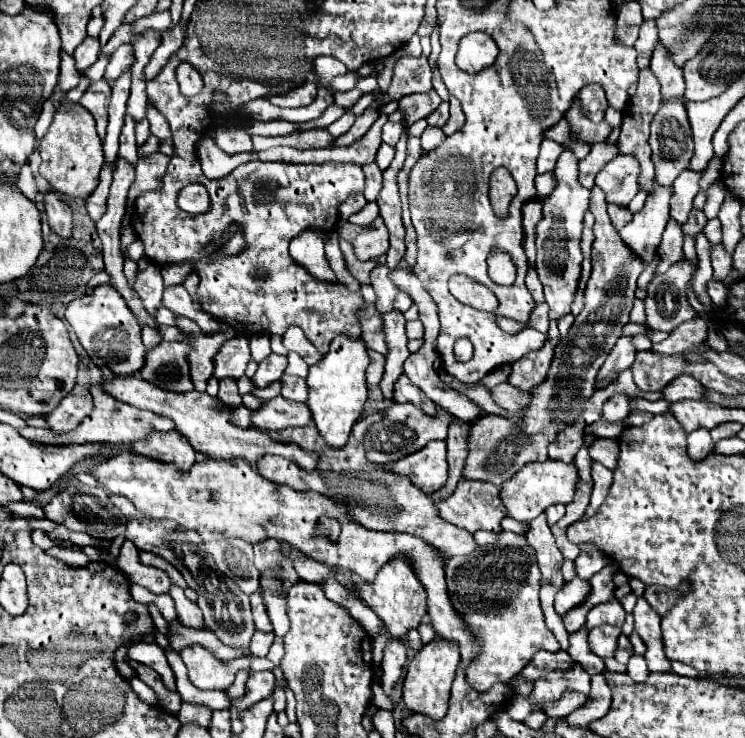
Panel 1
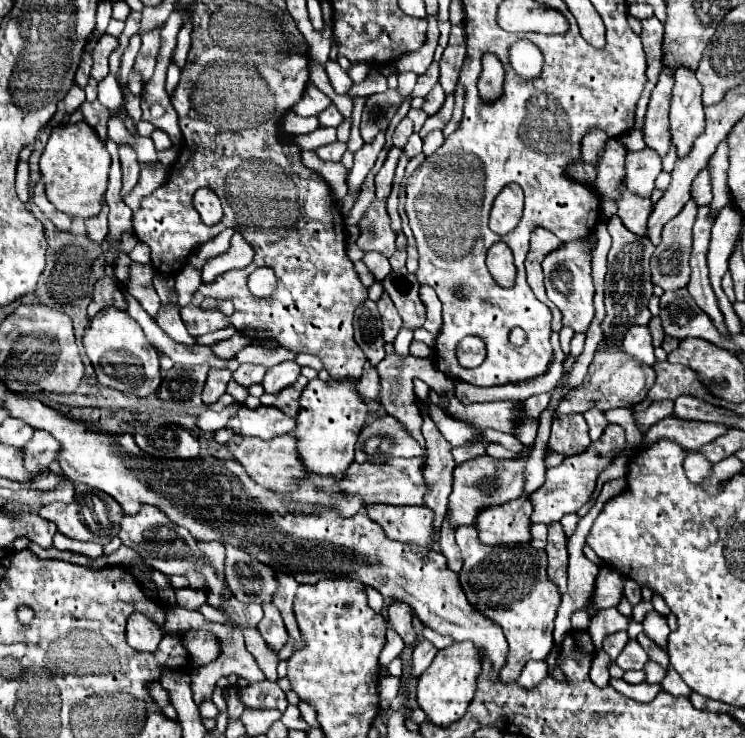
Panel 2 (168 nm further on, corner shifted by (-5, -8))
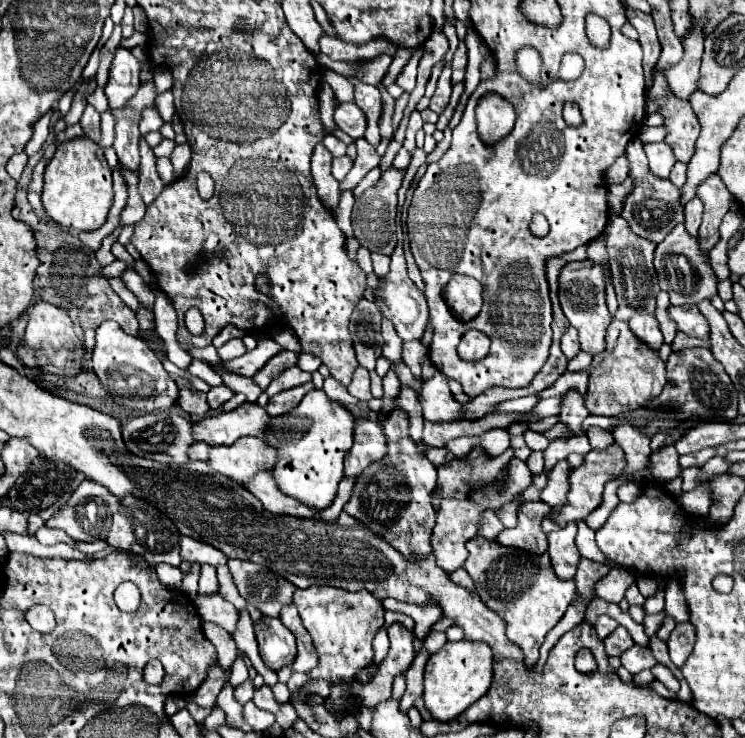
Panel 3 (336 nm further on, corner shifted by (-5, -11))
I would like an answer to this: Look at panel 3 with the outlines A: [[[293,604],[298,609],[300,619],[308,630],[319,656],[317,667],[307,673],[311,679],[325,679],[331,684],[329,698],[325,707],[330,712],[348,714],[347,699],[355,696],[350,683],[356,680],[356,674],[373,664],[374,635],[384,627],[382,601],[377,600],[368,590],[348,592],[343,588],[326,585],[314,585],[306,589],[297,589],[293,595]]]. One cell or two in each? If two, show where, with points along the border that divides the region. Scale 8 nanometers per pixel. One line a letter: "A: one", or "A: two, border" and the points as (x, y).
A: one

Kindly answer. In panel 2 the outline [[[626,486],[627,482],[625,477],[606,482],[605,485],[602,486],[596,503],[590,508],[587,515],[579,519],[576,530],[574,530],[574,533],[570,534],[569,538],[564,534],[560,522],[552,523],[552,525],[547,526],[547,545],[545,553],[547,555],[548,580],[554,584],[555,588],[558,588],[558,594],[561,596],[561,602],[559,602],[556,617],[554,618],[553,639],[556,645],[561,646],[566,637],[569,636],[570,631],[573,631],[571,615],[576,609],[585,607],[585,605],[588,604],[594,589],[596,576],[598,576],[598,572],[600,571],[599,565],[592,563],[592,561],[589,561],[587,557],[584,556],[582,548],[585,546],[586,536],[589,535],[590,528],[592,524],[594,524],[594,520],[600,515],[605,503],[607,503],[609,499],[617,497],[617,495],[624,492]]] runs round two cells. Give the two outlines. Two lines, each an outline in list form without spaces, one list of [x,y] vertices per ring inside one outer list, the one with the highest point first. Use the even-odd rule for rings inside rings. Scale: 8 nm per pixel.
[[[620,477],[618,479],[613,479],[605,483],[602,486],[600,494],[596,499],[596,503],[594,503],[593,507],[590,508],[588,514],[579,519],[579,523],[577,523],[576,530],[574,533],[570,534],[570,537],[567,538],[567,591],[564,595],[561,595],[561,602],[559,602],[558,610],[556,613],[556,617],[554,618],[554,629],[553,629],[553,639],[556,645],[561,646],[565,641],[566,637],[569,636],[570,631],[572,630],[571,624],[571,615],[576,611],[576,609],[580,609],[581,607],[585,607],[590,600],[592,595],[592,591],[594,589],[594,584],[596,582],[596,576],[598,576],[598,572],[600,571],[599,565],[596,563],[592,563],[589,561],[587,557],[584,556],[582,548],[585,546],[586,536],[590,533],[590,528],[592,524],[594,524],[594,520],[600,515],[602,509],[604,508],[605,503],[617,495],[621,494],[625,491],[625,487],[627,486],[627,482],[625,477]]]
[[[560,522],[547,526],[547,545],[545,548],[547,555],[548,580],[558,588],[559,596],[567,591],[567,536],[562,530]]]

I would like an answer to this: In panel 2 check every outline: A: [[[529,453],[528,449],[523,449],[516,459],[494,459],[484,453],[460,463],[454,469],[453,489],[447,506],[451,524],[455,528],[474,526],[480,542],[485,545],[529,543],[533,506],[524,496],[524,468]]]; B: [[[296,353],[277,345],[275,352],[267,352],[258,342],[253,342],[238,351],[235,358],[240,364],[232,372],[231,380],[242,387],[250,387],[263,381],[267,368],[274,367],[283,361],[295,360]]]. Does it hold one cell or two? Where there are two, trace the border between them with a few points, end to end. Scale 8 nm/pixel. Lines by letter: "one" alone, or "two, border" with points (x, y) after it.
A: two, border (523, 496), (513, 498), (502, 504), (484, 505), (475, 515), (473, 525)
B: two, border (240, 363), (248, 361), (267, 367)

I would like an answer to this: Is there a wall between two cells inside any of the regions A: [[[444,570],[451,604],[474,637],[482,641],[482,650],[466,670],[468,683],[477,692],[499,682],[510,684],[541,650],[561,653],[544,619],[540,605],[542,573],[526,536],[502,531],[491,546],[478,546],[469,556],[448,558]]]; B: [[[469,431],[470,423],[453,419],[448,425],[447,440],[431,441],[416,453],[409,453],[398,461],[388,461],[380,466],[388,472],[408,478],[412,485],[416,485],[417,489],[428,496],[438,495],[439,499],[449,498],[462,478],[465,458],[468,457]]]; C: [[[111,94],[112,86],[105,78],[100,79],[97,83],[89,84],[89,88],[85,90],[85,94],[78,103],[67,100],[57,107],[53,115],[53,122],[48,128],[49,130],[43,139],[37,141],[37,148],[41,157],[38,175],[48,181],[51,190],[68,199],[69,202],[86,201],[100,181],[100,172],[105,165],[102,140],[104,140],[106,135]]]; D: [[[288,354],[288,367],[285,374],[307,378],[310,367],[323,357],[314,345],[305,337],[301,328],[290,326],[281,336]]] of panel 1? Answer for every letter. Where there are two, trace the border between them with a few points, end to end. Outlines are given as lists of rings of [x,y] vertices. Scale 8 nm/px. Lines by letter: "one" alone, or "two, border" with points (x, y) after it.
A: one
B: two, border (446, 440), (447, 479), (437, 490), (437, 494)
C: two, border (78, 103), (93, 118), (96, 133), (102, 139)
D: two, border (288, 352), (296, 352), (310, 366)

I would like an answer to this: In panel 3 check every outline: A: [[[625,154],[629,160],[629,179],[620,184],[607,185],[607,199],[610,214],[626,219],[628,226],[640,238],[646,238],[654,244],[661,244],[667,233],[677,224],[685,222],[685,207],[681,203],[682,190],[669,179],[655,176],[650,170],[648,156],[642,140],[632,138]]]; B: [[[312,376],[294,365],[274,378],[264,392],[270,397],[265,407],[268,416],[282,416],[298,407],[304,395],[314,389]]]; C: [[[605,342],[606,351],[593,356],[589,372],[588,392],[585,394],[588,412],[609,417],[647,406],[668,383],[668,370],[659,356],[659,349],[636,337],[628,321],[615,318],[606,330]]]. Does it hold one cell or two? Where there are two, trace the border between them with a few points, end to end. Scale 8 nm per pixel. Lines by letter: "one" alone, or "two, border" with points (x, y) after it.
A: two, border (629, 179), (633, 180), (634, 189), (625, 198), (621, 214)
B: two, border (310, 383), (307, 382), (278, 391), (270, 397)
C: one

